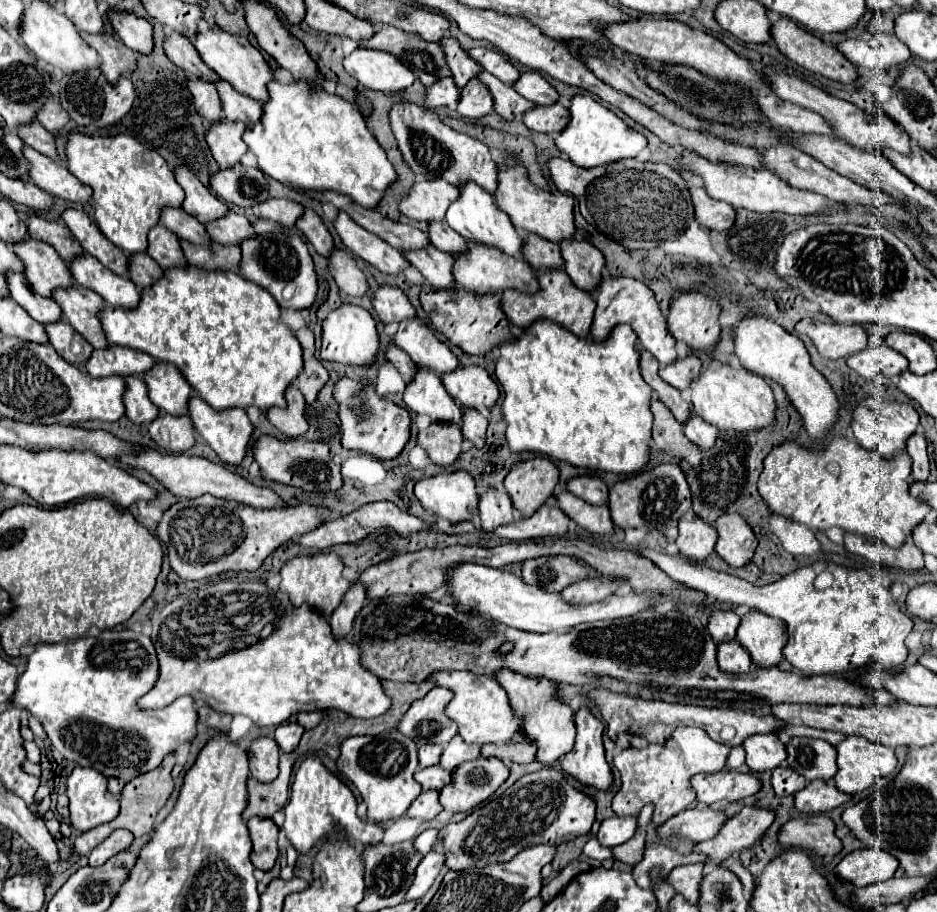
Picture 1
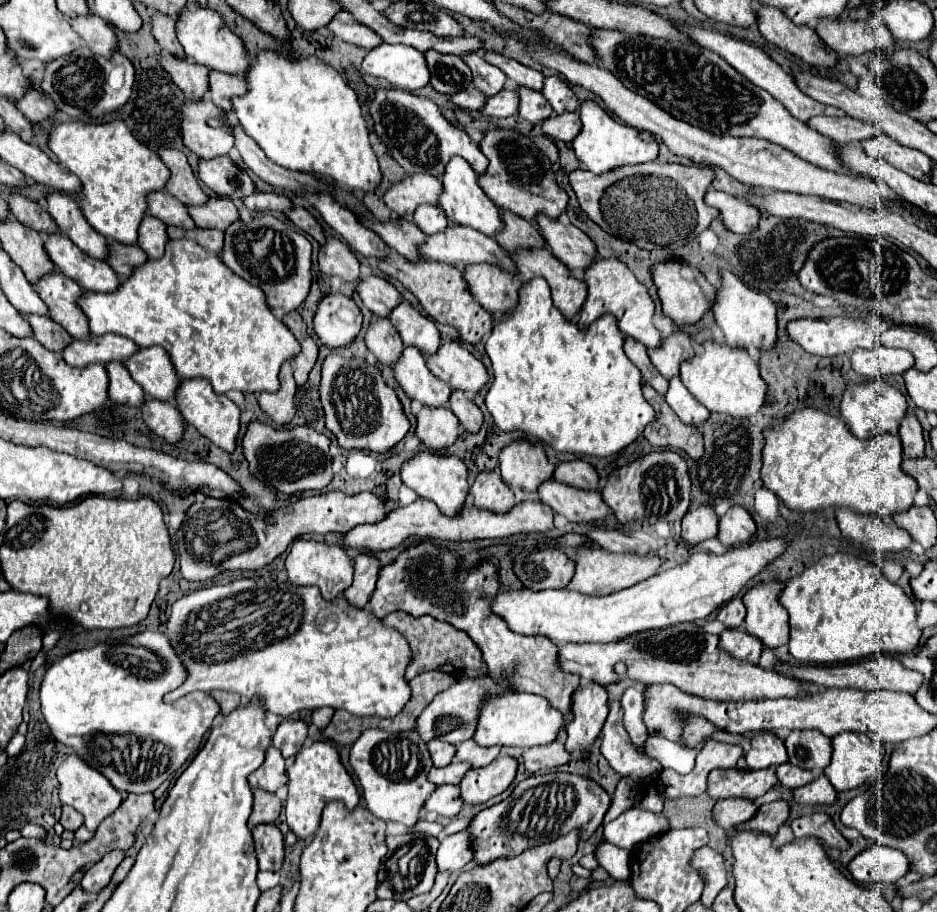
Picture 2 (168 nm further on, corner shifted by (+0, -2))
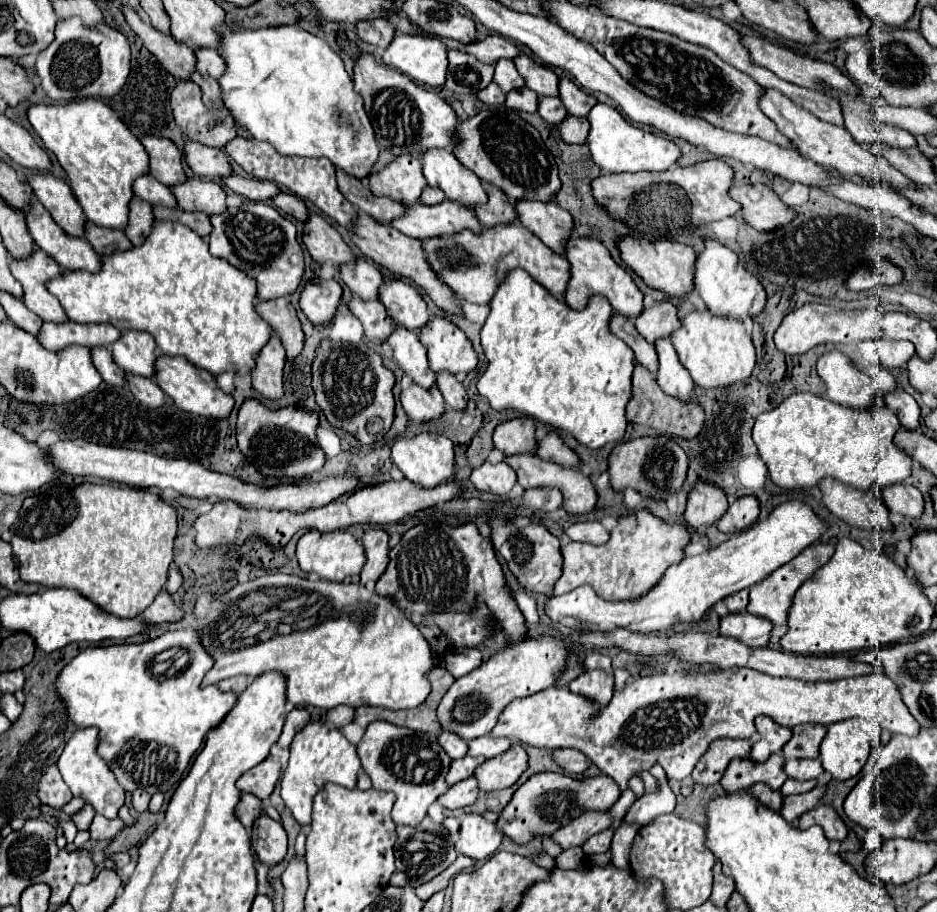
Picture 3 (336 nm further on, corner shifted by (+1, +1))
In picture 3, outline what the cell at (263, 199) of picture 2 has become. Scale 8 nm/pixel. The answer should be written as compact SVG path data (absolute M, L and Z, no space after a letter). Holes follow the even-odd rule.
M238 175L224 177L222 179L228 189L234 193L250 199L250 201L270 201L274 195L280 193L280 189L270 181L258 181L258 179L242 179Z

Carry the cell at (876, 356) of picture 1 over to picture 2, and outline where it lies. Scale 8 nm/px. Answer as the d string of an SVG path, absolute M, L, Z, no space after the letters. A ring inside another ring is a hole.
M877 344L871 350L855 350L851 354L851 364L857 374L863 374L867 378L893 376L903 374L913 366L913 354L907 350L895 350Z

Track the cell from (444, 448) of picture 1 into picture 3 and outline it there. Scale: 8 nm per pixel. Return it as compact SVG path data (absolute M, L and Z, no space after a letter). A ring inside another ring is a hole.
M410 385L402 391L400 401L406 415L416 423L430 423L434 419L440 419L446 411L444 397L436 387L422 389L418 385Z

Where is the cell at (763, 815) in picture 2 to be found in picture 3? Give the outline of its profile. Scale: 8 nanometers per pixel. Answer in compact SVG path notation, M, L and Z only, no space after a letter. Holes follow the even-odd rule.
M814 787L812 791L808 793L802 793L802 795L788 795L784 797L784 803L782 803L782 809L778 811L788 823L792 823L796 817L800 817L802 813L814 809L818 805L818 799L824 795L824 787Z

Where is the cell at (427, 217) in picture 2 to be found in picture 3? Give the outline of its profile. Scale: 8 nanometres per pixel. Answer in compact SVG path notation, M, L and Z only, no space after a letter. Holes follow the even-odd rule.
M428 187L428 189L422 193L420 203L422 203L422 205L438 205L438 203L442 203L444 199L446 199L446 197L444 197L444 193L442 193L440 189Z

